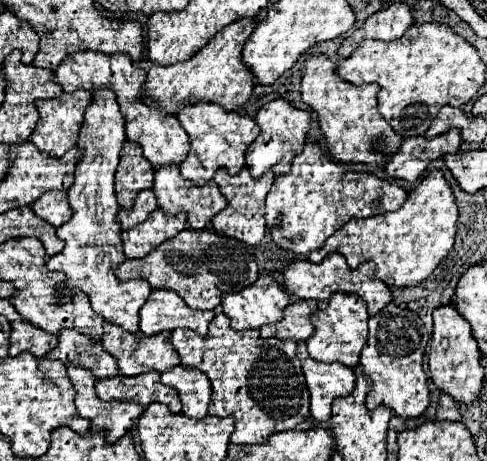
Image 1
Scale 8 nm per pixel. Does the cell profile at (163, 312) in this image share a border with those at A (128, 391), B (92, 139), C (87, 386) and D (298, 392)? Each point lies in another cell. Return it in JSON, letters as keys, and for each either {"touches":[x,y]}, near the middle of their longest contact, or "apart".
{"A":"apart","B":{"touches":[141,307]},"C":"apart","D":{"touches":[193,330]}}

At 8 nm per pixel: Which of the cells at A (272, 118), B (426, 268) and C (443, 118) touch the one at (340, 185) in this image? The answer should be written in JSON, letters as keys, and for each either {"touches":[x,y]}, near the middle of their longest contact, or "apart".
{"A":{"touches":[291,162]},"B":{"touches":[359,218]},"C":"apart"}

